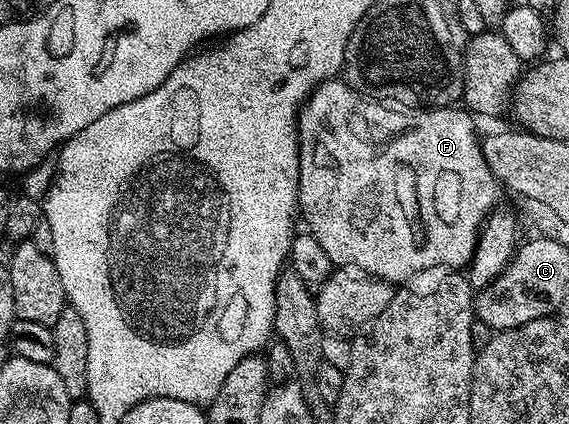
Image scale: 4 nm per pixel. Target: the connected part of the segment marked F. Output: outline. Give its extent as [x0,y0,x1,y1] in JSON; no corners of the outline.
[298,79,504,283]

